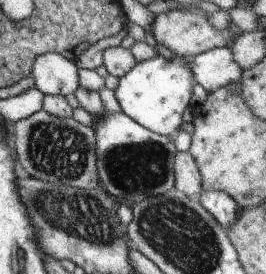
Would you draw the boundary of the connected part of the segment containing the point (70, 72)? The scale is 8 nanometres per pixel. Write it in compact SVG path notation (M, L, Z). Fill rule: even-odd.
M43 53L34 58L29 75L33 78L34 88L44 95L71 94L78 87L78 69L57 53Z

